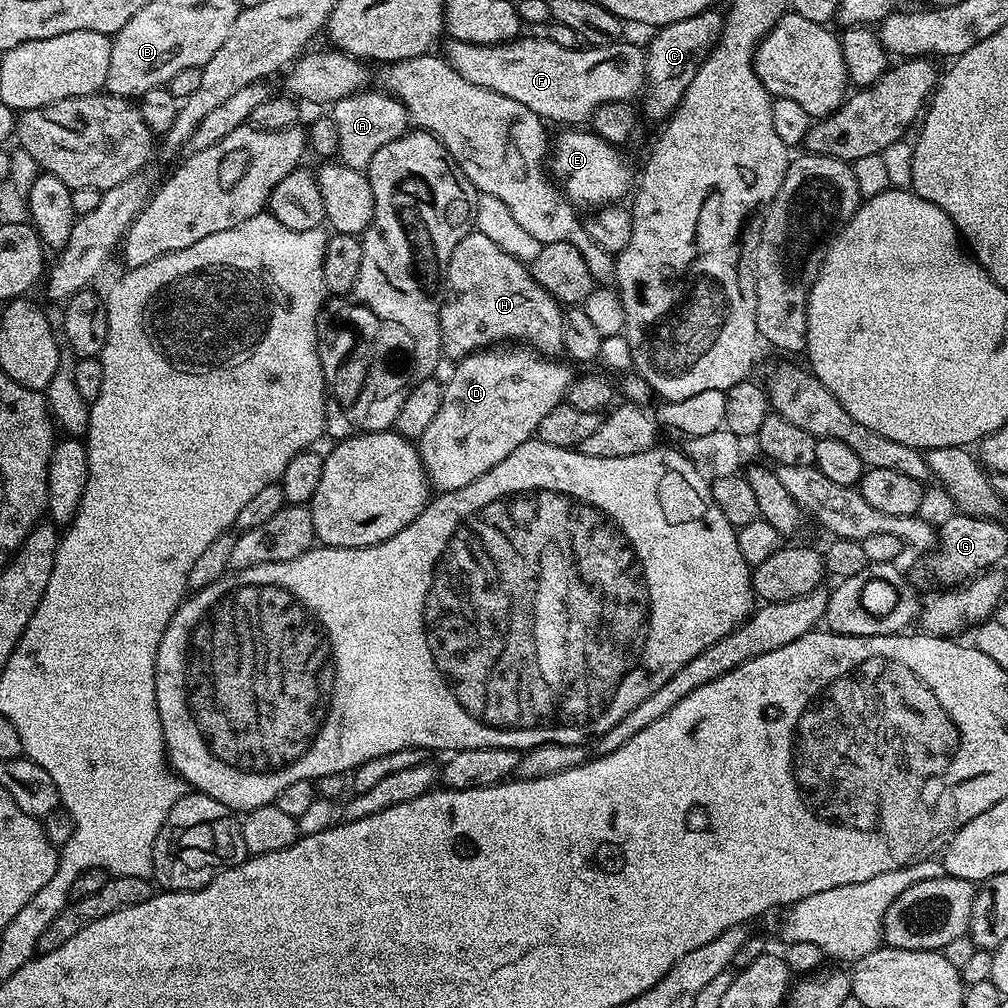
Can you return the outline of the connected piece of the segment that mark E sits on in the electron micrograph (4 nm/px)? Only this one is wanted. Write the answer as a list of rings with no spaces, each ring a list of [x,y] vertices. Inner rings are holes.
[[[591,130],[561,132],[564,133],[557,140],[555,137],[550,148],[550,175],[568,203],[580,210],[599,210],[623,201],[620,199],[627,192],[629,195],[634,184],[634,172],[632,176],[623,154],[620,153],[623,151]]]

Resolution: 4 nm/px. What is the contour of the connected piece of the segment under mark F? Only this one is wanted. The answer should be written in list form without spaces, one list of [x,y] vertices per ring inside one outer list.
[[[521,35],[515,40],[508,40],[504,44],[471,44],[470,42],[462,42],[461,40],[449,39],[448,52],[446,51],[446,59],[448,65],[454,70],[458,70],[458,74],[462,74],[462,78],[466,78],[466,82],[470,82],[474,86],[482,86],[486,90],[494,90],[494,94],[502,94],[502,98],[514,98],[514,102],[522,102],[522,106],[526,106],[526,110],[534,110],[534,114],[538,114],[541,120],[556,124],[564,124],[560,126],[584,126],[592,119],[592,115],[603,103],[635,101],[635,96],[639,97],[646,88],[646,77],[644,75],[644,61],[646,52],[643,47],[640,48],[636,44],[624,44],[625,42],[617,42],[615,44],[606,44],[603,46],[577,46],[575,48],[567,48],[566,46],[558,46],[558,42],[549,40],[547,35],[540,36]]]

